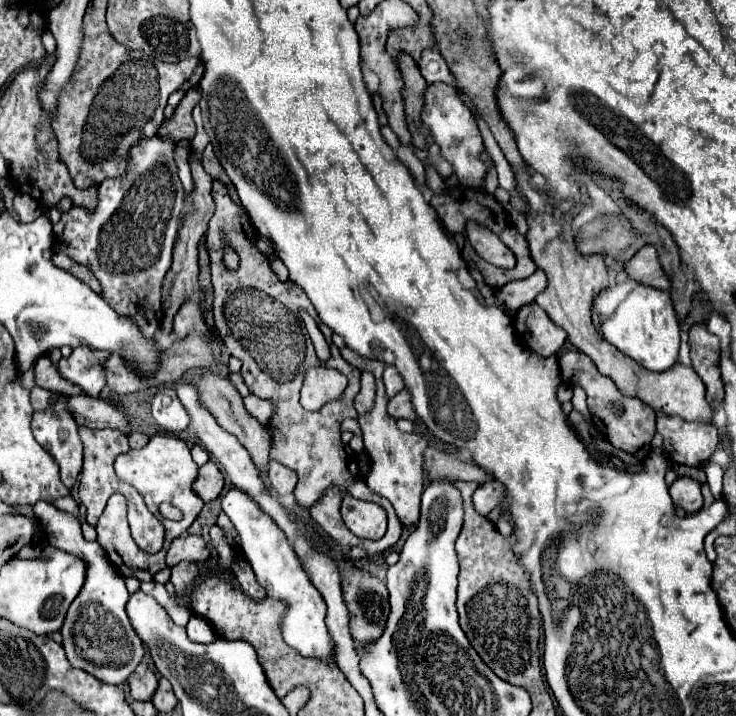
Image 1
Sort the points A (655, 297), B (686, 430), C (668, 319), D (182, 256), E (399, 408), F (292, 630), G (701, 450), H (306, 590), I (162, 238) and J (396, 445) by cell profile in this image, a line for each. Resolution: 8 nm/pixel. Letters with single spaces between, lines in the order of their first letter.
A C
B G
D
E
F H
I
J

